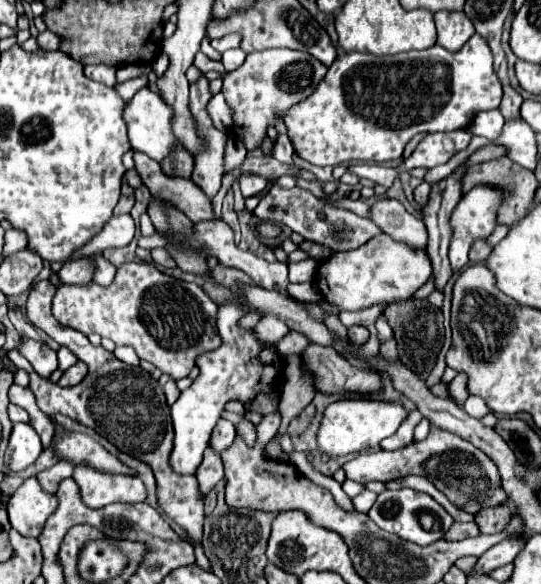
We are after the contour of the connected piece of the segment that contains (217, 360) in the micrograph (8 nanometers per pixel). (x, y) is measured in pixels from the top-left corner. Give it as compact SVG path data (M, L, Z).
M243 296L237 298L237 304L225 302L217 306L217 330L221 336L221 346L211 352L205 352L195 360L199 376L187 390L181 392L179 400L171 406L171 418L175 428L175 448L171 454L171 466L179 474L195 474L203 460L205 444L209 444L211 430L221 418L227 402L237 400L241 404L247 404L263 392L269 394L283 380L283 356L279 354L275 344L261 342L257 340L253 330L241 328L239 320L247 314L249 304Z

